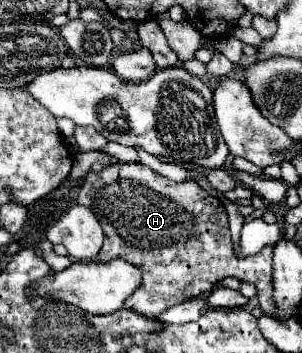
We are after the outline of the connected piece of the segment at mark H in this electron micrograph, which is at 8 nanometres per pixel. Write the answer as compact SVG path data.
M118 163L100 173L90 171L84 177L78 203L88 207L104 229L106 237L98 259L126 259L144 269L140 289L128 297L126 309L156 317L168 307L212 289L220 279L236 277L258 289L266 315L276 311L272 303L272 247L254 257L236 259L226 209L212 195L206 205L206 191L198 183L174 183L142 163Z

